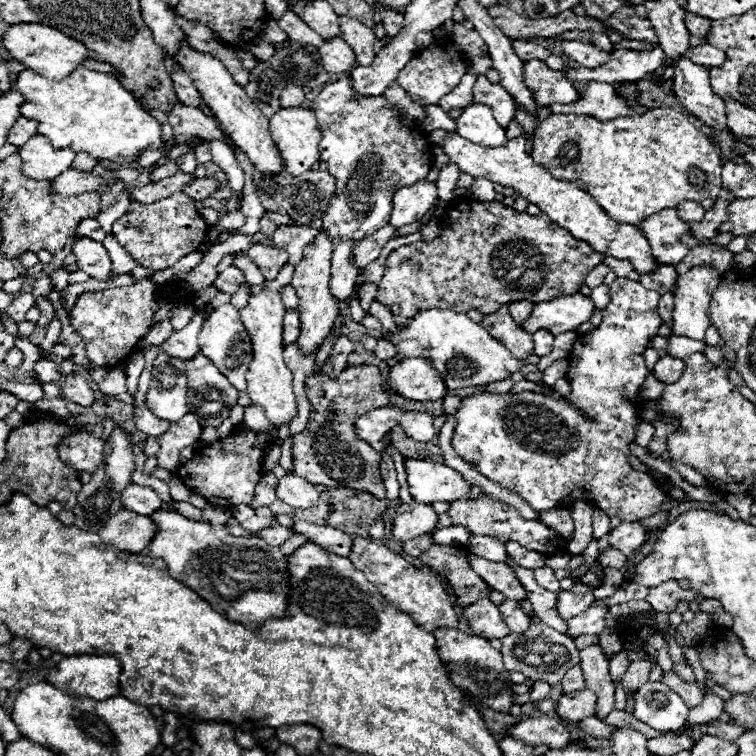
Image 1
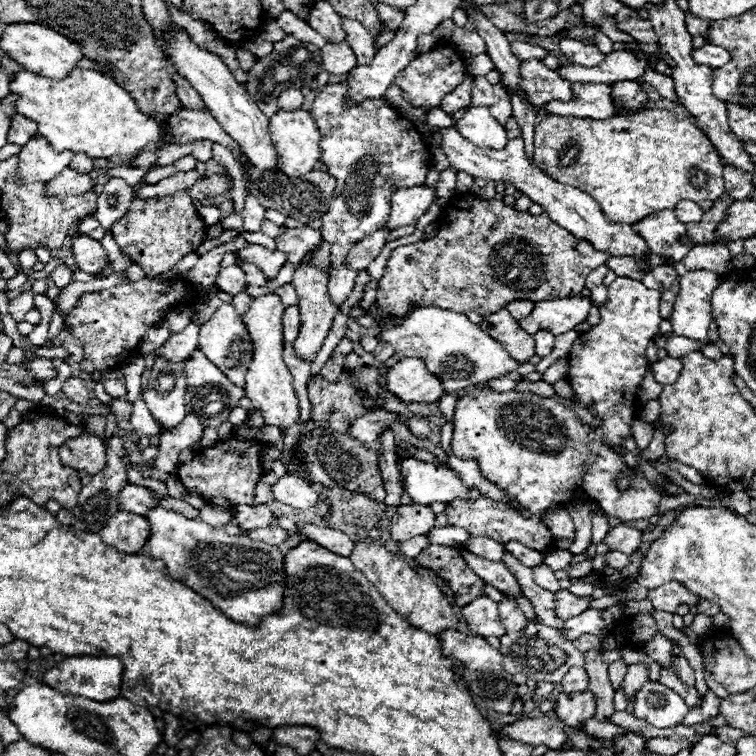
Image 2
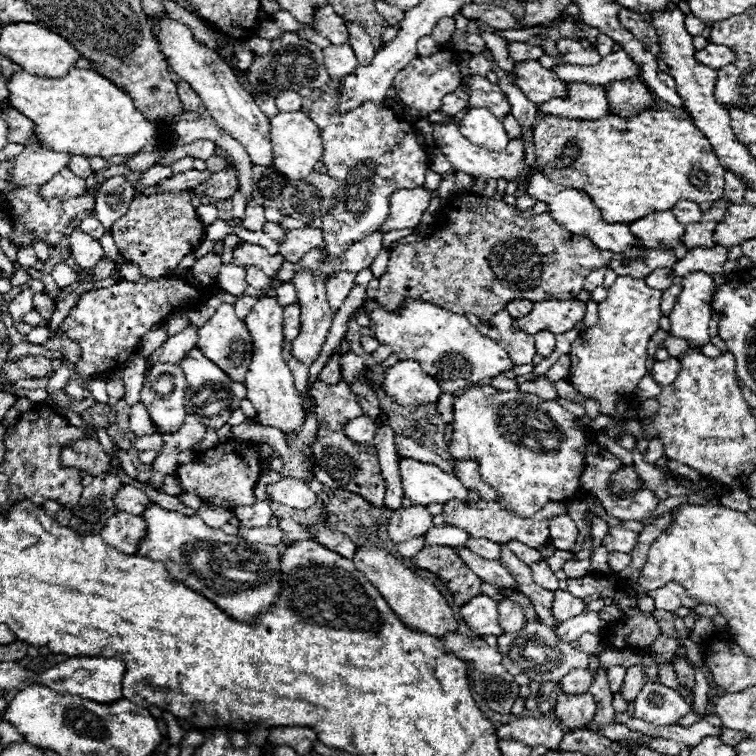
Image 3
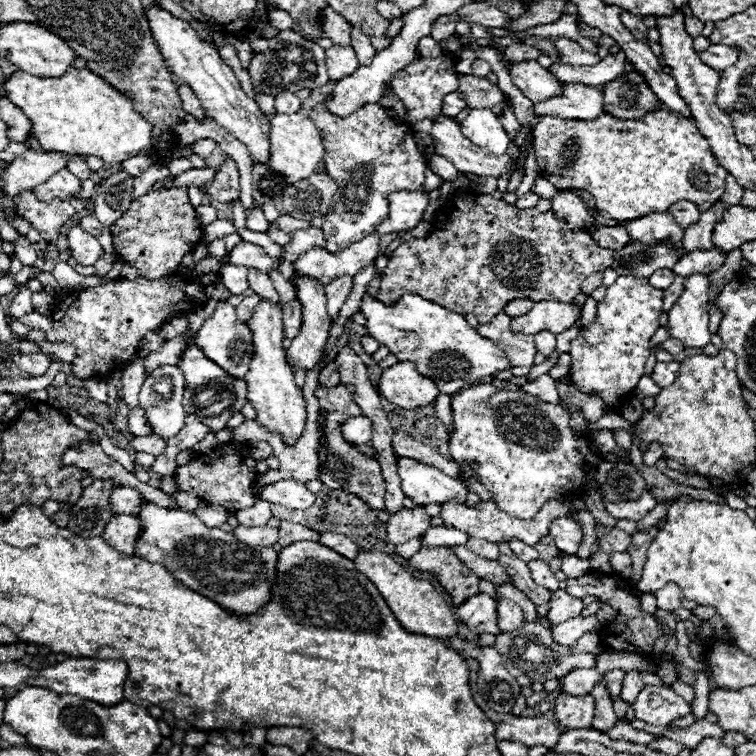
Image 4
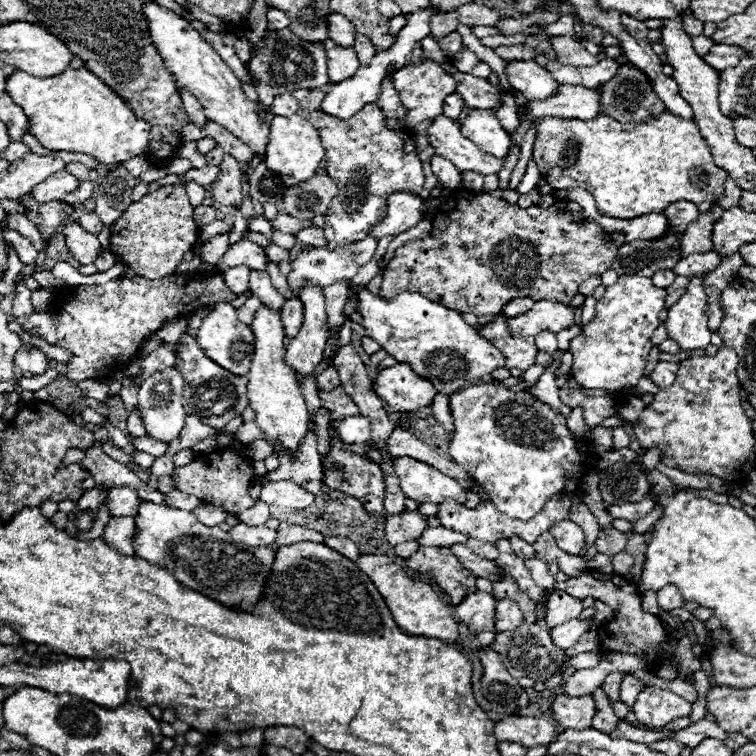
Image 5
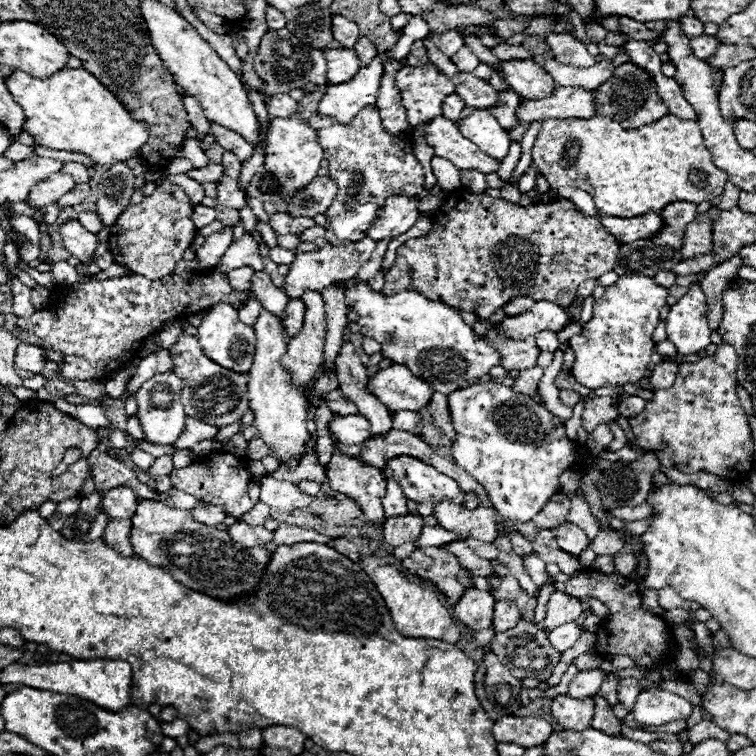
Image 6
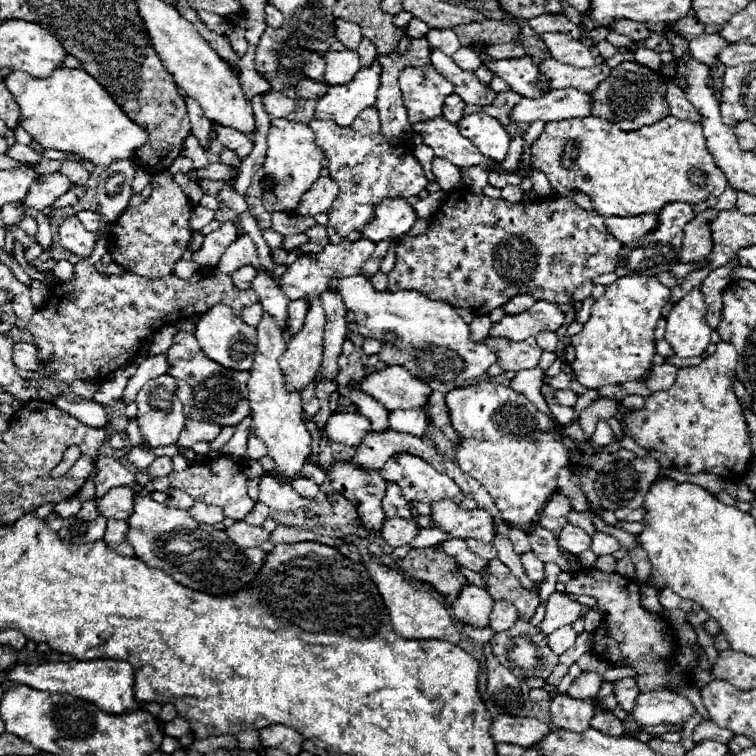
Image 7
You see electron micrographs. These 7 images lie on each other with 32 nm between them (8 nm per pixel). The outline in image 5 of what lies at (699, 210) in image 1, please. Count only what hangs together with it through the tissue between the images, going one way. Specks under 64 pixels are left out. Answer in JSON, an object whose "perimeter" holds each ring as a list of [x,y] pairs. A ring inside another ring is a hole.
{"perimeter":[[[674,202],[674,204],[670,204],[662,214],[668,218],[670,226],[674,226],[674,230],[678,230],[678,232],[682,234],[682,230],[684,230],[690,222],[694,222],[700,212],[698,212],[696,204],[692,204],[692,202]]]}

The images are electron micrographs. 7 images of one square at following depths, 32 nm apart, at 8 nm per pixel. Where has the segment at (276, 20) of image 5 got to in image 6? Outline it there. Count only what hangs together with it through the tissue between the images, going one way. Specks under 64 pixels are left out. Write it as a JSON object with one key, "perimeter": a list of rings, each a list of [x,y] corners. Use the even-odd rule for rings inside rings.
{"perimeter":[[[272,6],[266,8],[266,22],[268,22],[268,28],[272,28],[272,30],[280,30],[280,28],[286,26],[284,14],[278,8],[272,8]]]}

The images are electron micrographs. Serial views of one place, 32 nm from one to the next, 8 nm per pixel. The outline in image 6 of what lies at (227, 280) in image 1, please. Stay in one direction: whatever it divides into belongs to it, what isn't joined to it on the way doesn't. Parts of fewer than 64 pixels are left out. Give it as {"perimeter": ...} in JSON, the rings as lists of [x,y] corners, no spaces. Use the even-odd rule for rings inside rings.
{"perimeter":[[[242,266],[242,268],[236,268],[236,270],[228,272],[226,276],[228,276],[228,280],[230,280],[230,284],[232,284],[234,290],[244,292],[244,290],[250,288],[250,280],[252,280],[252,276],[254,276],[254,268]]]}

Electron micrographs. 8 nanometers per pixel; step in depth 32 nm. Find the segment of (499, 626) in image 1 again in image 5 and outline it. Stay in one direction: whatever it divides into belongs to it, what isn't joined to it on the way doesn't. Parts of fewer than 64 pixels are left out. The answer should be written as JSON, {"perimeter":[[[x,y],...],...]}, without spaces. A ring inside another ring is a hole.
{"perimeter":[[[472,592],[466,594],[460,604],[454,606],[454,616],[468,626],[472,634],[478,632],[496,632],[494,628],[494,608],[496,608],[496,598],[490,596],[488,592]]]}

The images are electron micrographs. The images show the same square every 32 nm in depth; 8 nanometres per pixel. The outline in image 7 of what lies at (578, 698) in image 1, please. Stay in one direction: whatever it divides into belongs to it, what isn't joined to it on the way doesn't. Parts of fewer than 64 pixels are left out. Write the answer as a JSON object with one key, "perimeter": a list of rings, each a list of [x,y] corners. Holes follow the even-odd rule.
{"perimeter":[[[566,694],[554,696],[550,700],[550,718],[556,728],[564,728],[570,732],[584,732],[590,728],[592,716],[594,716],[592,700],[574,700]]]}

